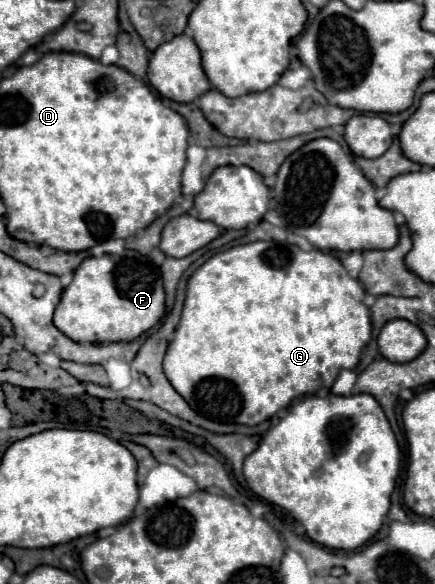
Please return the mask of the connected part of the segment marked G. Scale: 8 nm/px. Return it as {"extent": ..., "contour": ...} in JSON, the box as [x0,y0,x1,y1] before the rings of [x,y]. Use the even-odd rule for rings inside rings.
{"extent":[164,242,372,426],"contour":[[[278,242],[234,246],[206,260],[188,280],[182,318],[164,356],[164,374],[176,392],[188,400],[190,408],[204,418],[256,426],[286,408],[296,396],[330,388],[340,370],[356,368],[372,330],[370,312],[362,298],[362,284],[348,276],[332,254],[322,250],[306,252],[294,244],[286,246]],[[216,292],[232,292],[232,296],[240,296],[240,292],[264,292],[264,296],[248,296],[236,308],[224,304],[224,312],[216,312]]]}

